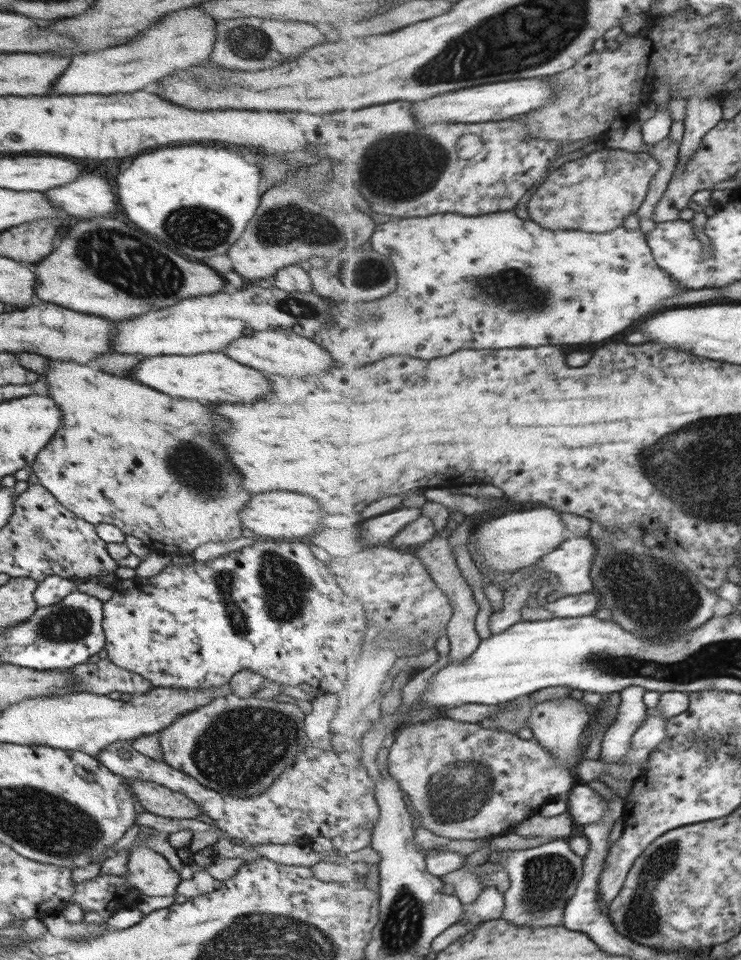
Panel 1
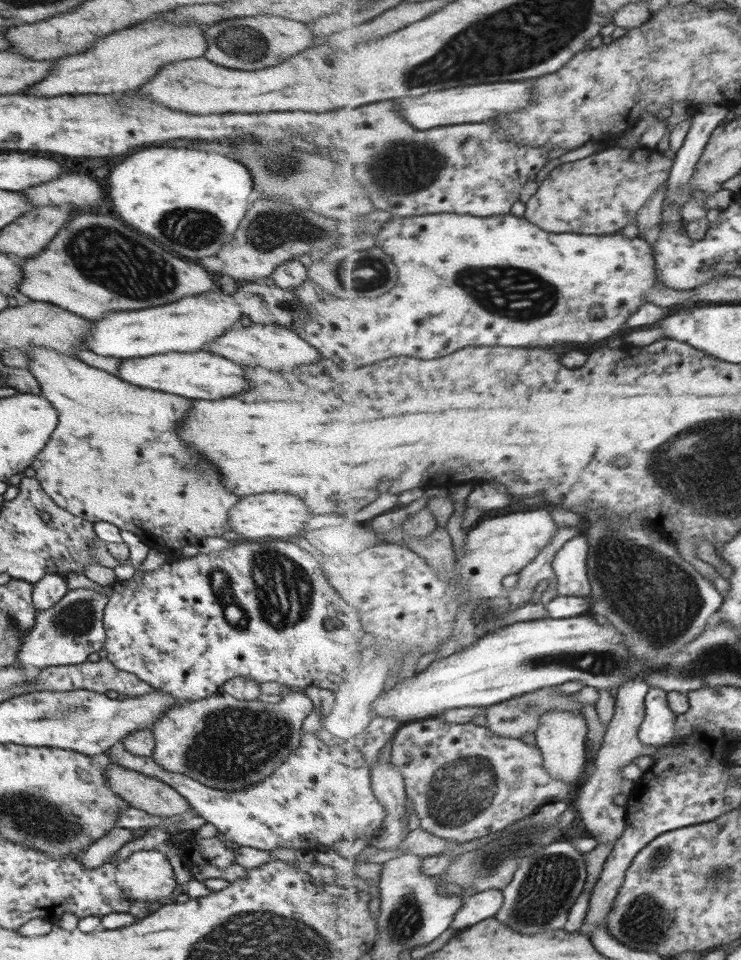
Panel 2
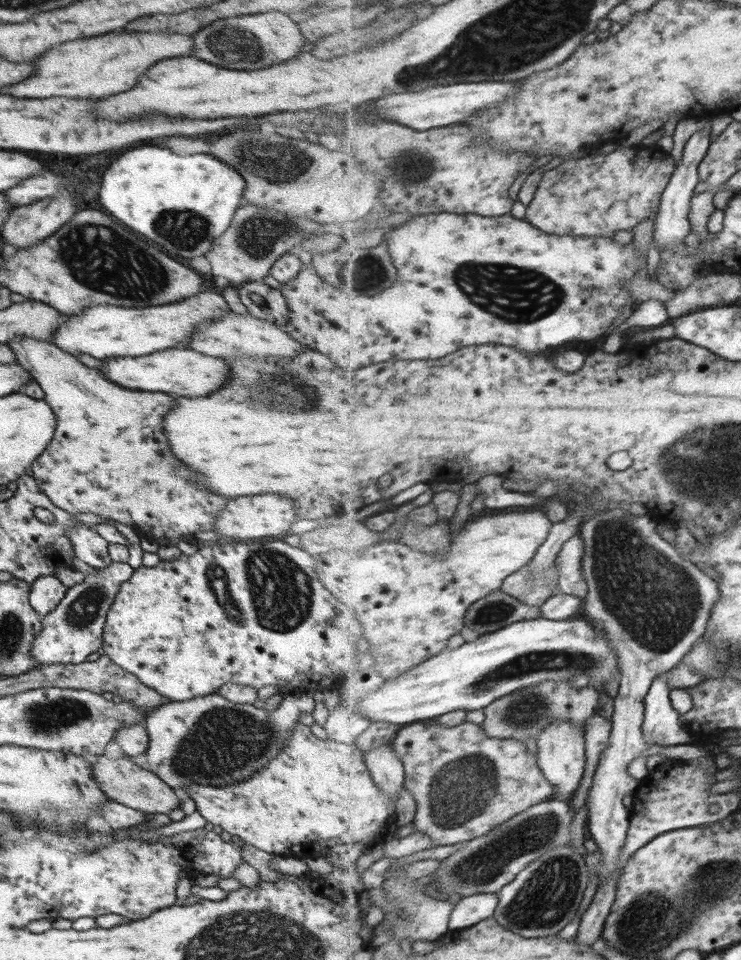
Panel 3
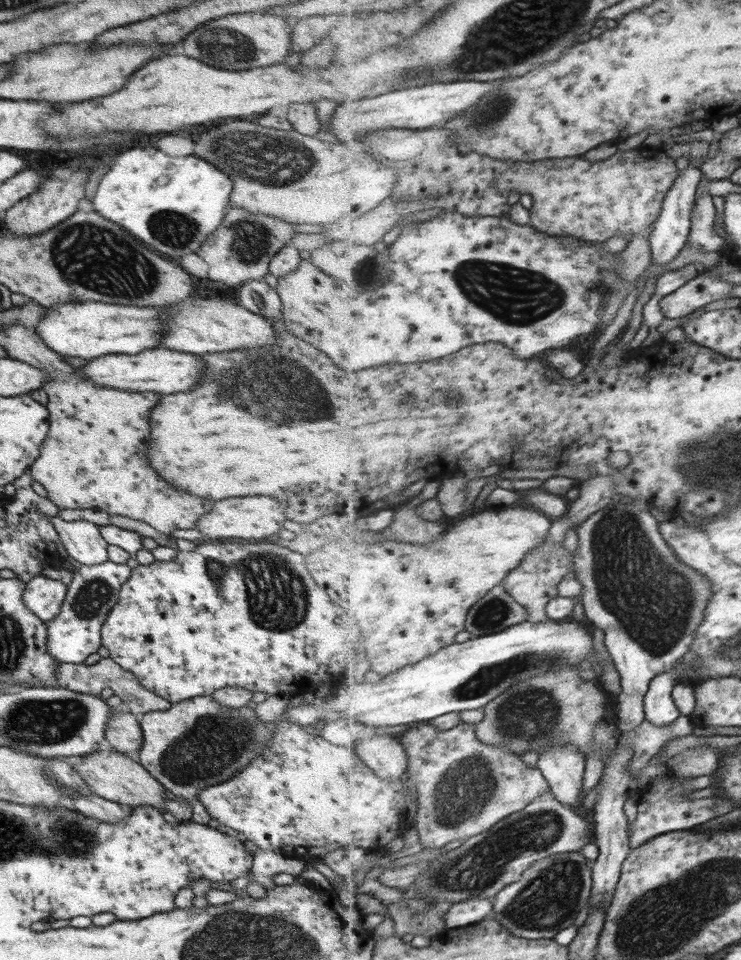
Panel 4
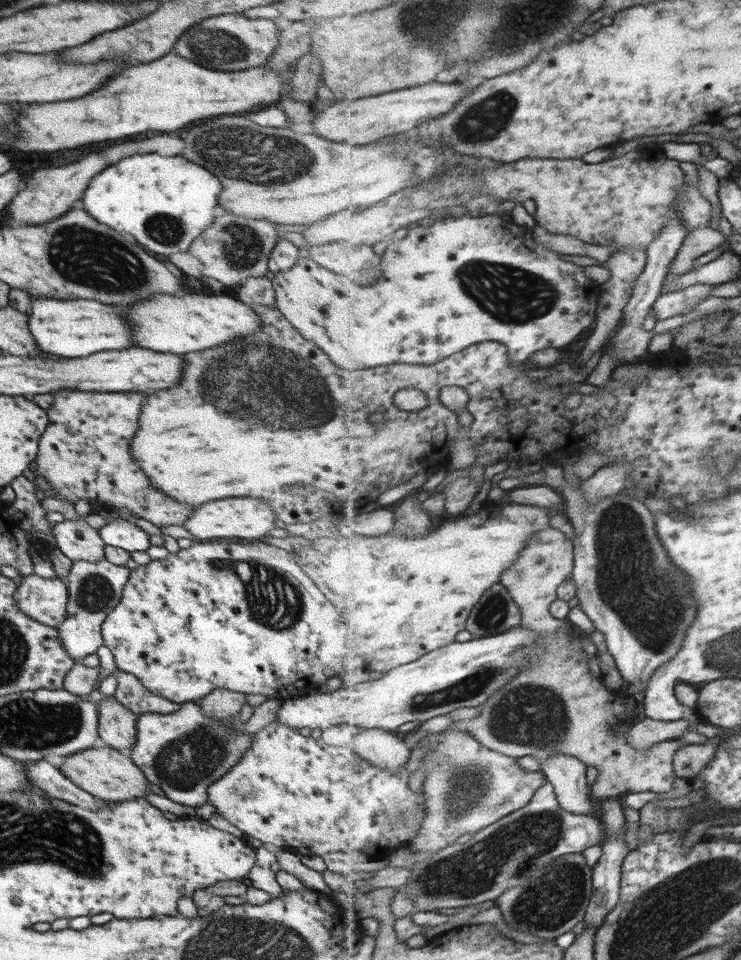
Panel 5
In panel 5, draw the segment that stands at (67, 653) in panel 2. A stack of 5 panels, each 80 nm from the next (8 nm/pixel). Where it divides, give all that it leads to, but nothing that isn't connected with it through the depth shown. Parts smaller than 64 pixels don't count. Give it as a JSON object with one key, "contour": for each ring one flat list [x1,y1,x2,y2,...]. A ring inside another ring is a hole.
{"contour":[[106,559,98,562,73,561,70,573,66,577,68,580,66,618,56,629,63,649,72,658,75,658,76,662,96,653,102,646,102,623,106,615,120,602,130,573,131,570,126,565,116,566]]}

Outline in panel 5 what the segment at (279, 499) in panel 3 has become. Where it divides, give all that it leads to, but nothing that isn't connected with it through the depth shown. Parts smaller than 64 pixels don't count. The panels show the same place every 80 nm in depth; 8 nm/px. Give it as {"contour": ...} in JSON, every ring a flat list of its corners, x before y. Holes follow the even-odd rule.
{"contour":[[226,498,222,502,206,502,190,515,184,528,200,540,212,538,256,538,269,536,270,530,276,526,276,515,272,507,259,498]]}

